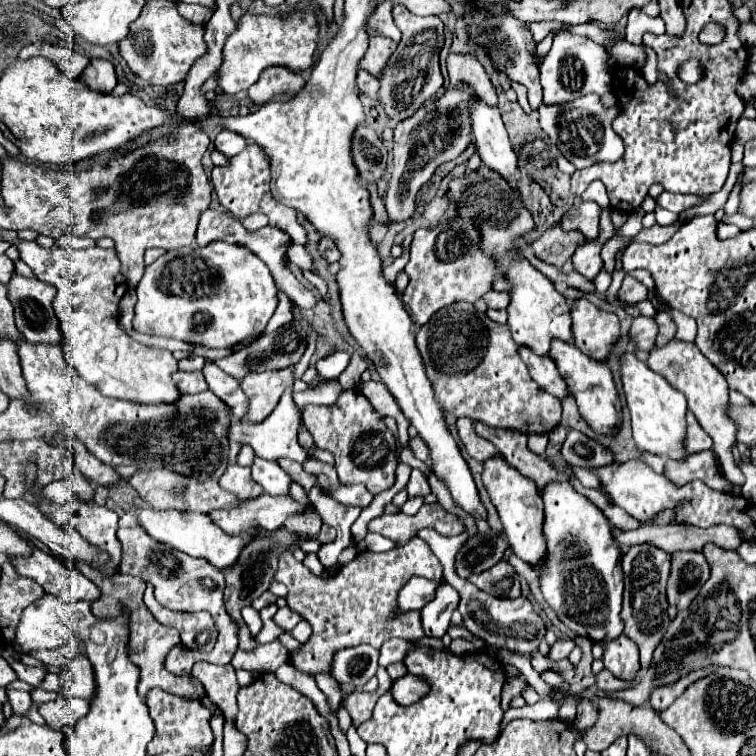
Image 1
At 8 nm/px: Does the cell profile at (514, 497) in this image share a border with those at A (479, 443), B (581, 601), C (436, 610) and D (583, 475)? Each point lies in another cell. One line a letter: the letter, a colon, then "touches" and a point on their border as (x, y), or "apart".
A: touches (490, 458)
B: touches (542, 527)
C: apart
D: apart

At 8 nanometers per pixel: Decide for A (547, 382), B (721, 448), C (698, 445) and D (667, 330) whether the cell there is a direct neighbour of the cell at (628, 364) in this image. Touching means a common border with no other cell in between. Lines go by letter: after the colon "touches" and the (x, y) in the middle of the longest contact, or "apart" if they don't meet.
A: apart
B: touches (668, 383)
C: touches (685, 433)
D: apart

